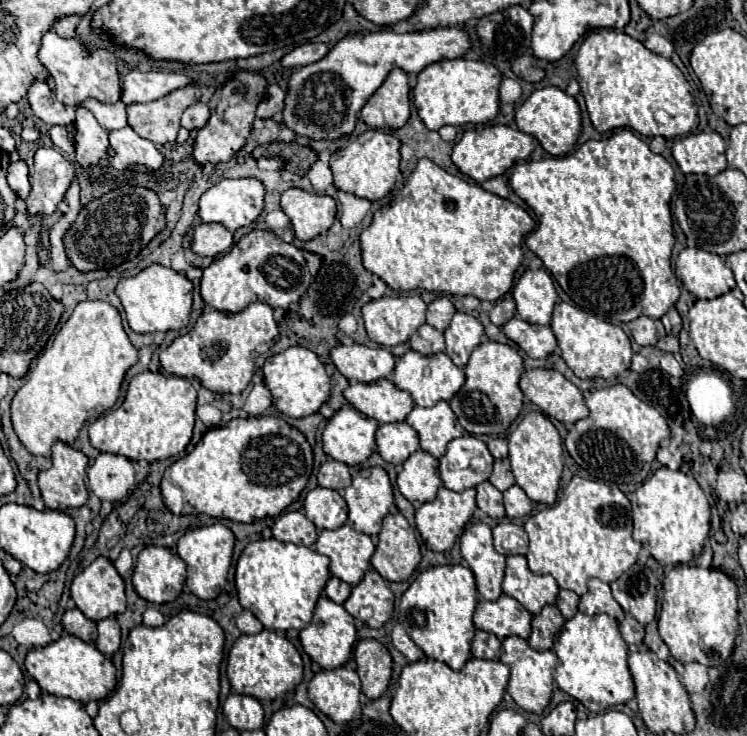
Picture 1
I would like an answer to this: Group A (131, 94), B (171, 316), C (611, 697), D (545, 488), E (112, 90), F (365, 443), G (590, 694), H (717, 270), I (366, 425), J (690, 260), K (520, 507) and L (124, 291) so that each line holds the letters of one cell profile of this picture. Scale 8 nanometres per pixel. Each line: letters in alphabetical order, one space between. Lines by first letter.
A
B L
C G
D
E
F I
H J
K

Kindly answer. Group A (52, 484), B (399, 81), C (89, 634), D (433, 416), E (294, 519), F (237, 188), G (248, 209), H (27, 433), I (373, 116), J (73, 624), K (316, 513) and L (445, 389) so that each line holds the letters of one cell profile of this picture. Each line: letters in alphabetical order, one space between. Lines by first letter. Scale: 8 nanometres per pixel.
A
B I
C J
D
E
F G
H
K
L

